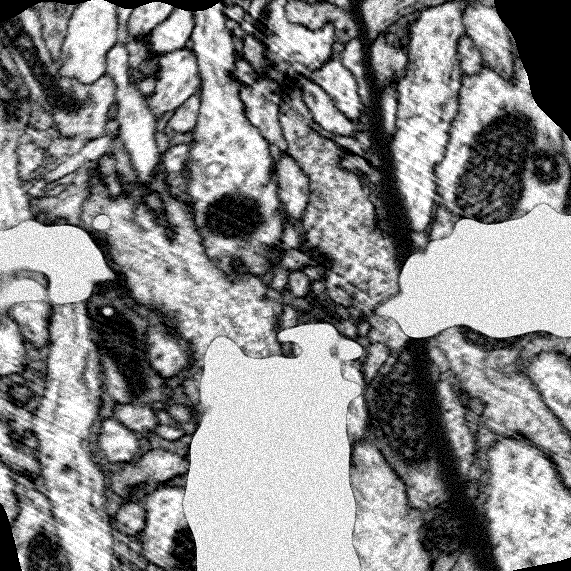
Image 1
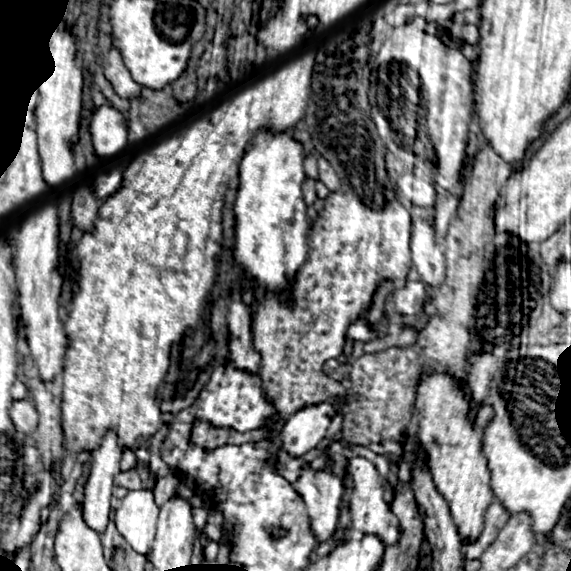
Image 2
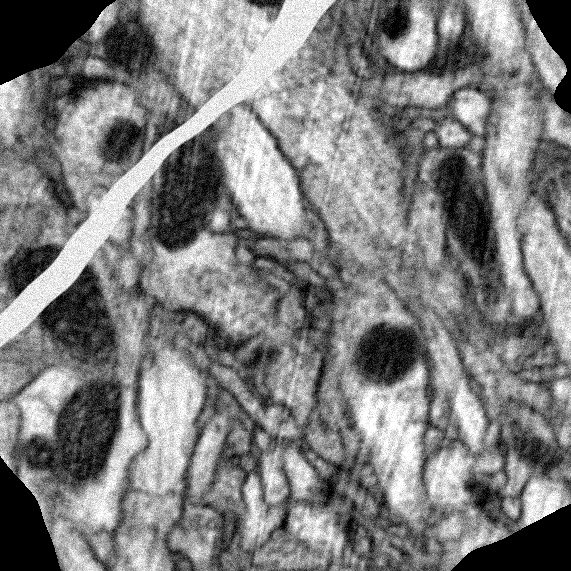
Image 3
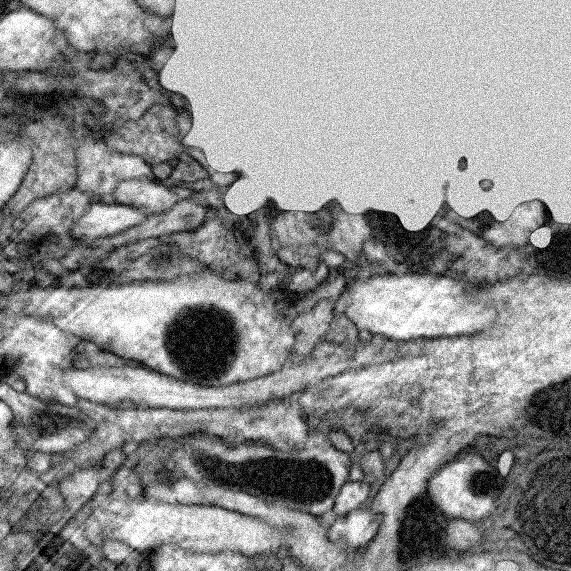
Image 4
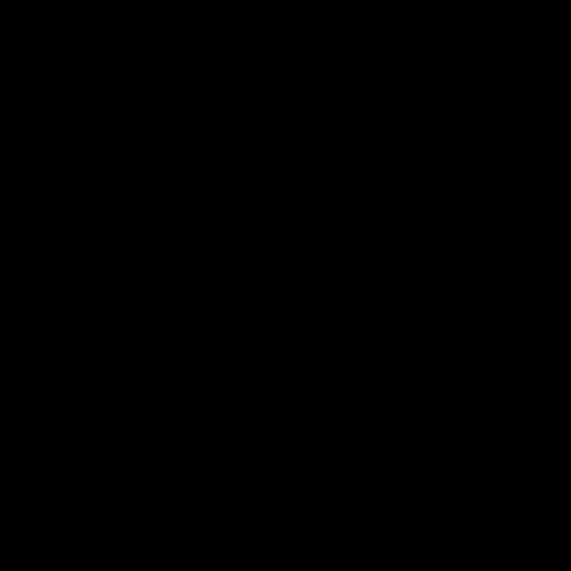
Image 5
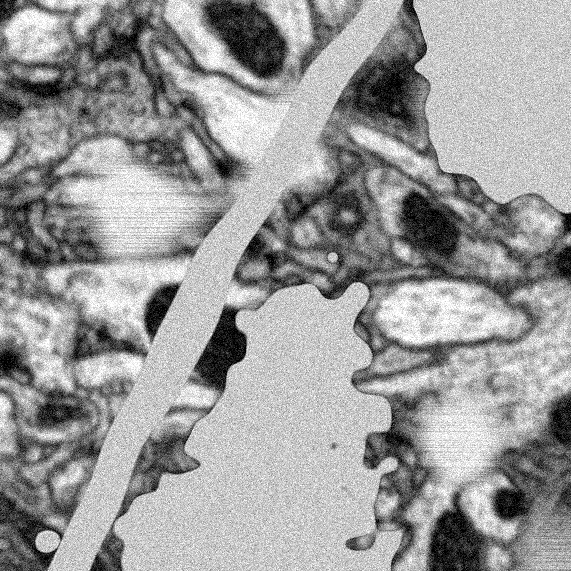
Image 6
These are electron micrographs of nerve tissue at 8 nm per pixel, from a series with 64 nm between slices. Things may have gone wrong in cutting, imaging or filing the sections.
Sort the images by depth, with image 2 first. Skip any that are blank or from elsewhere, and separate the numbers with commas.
2, 1, 3, 4, 6

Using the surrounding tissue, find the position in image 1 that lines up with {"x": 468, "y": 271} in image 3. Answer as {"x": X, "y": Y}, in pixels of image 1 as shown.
{"x": 119, "y": 287}

